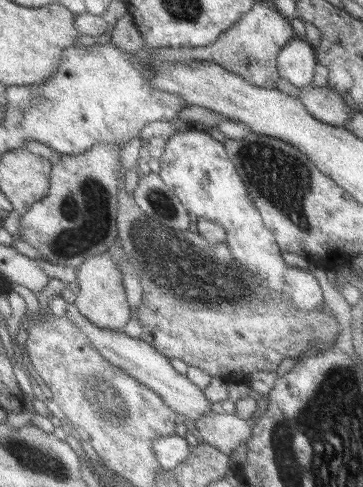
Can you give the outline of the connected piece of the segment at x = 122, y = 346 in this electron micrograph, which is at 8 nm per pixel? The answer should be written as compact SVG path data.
M75 303L68 304L66 314L70 315L70 319L74 319L74 323L78 323L78 327L86 333L86 337L90 339L90 343L94 345L110 360L116 367L126 371L128 375L132 375L140 383L145 384L152 391L155 391L162 397L166 404L178 415L189 417L194 423L198 418L202 418L204 414L210 414L211 402L205 397L205 392L198 387L196 383L189 378L188 375L182 375L172 367L169 356L158 351L153 344L146 342L140 338L132 338L125 332L110 331L106 328L98 327L93 324L82 312L78 309Z

